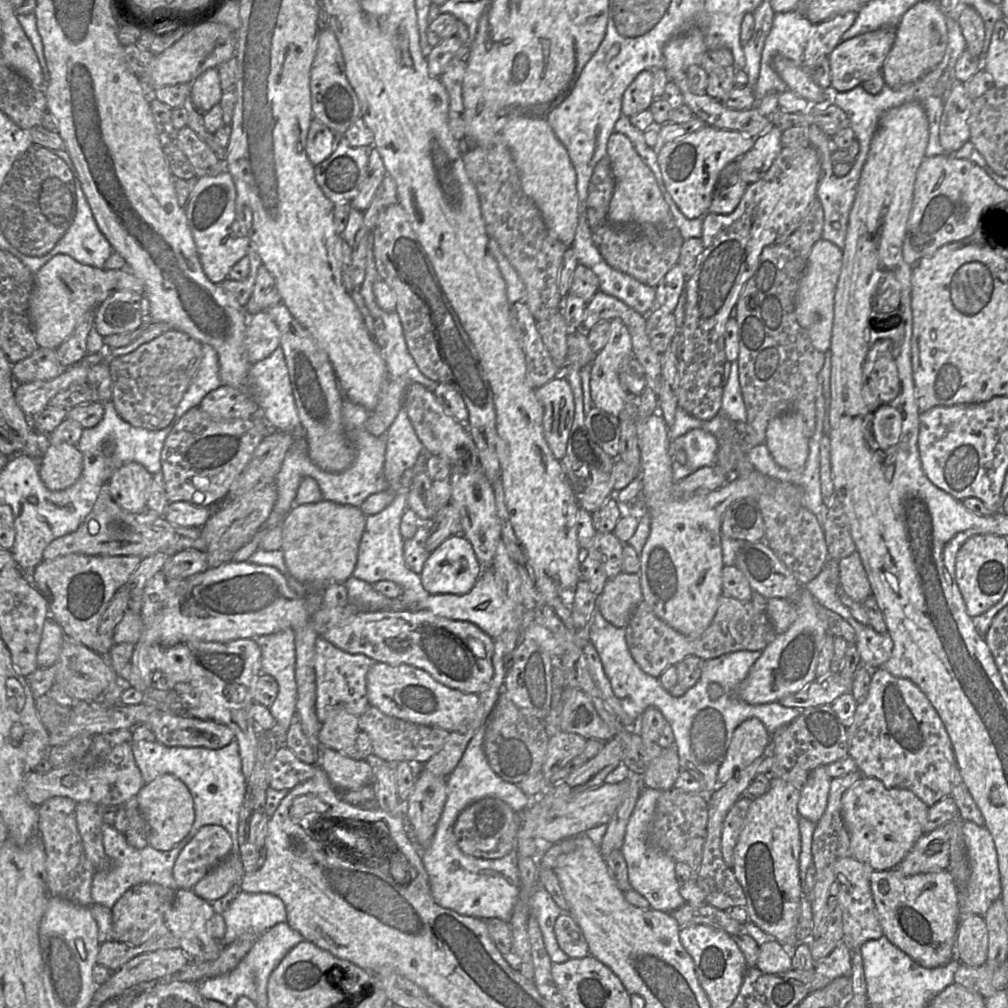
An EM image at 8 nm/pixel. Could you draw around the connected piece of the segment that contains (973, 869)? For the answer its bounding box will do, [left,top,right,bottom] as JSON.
[959,821,1001,917]

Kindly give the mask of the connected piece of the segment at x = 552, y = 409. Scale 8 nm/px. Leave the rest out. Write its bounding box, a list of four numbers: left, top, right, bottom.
[535,375,575,460]

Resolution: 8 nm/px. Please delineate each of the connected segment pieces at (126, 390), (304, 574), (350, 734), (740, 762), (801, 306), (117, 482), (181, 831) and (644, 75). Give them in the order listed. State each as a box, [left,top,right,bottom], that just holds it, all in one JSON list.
[[108,329,201,430],[281,499,366,589],[319,704,368,760],[718,718,770,785],[795,238,843,352],[108,462,152,513],[136,774,195,851],[621,70,652,117]]

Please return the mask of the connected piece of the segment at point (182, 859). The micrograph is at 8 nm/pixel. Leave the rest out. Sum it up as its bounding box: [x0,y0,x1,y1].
[173,825,232,890]

